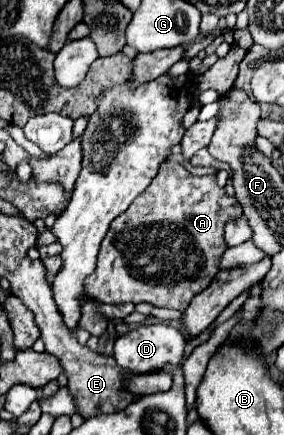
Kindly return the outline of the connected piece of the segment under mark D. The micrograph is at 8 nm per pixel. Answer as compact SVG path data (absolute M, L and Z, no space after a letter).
M146 323L140 325L138 329L122 335L116 339L114 343L114 359L118 361L120 367L132 371L132 373L152 373L162 369L164 363L172 363L172 365L180 365L180 361L184 359L184 351L186 351L188 339L182 335L182 331L168 327L164 323Z

